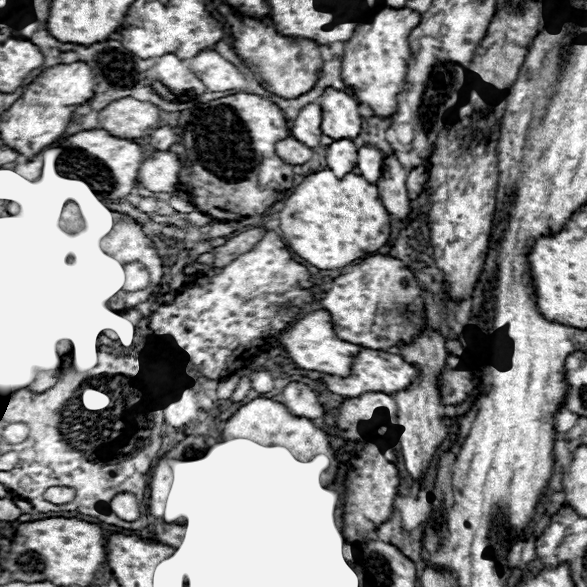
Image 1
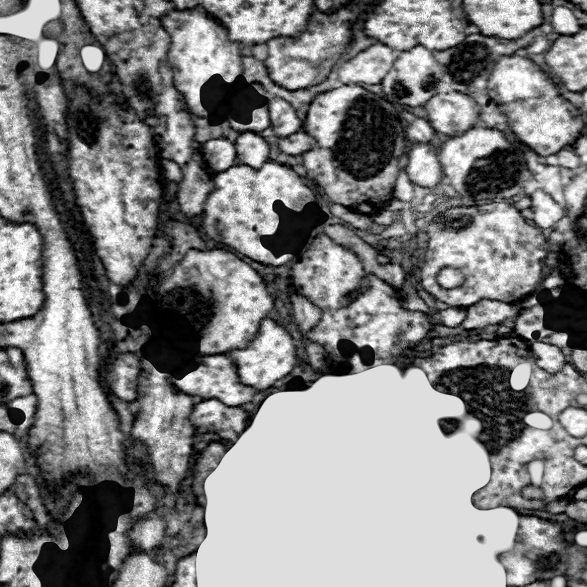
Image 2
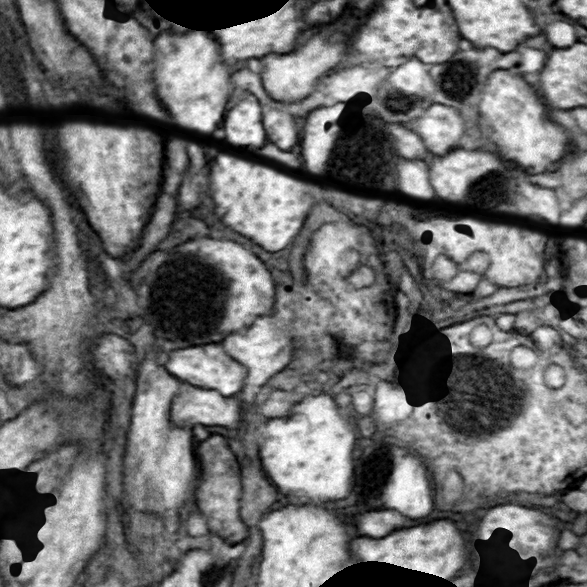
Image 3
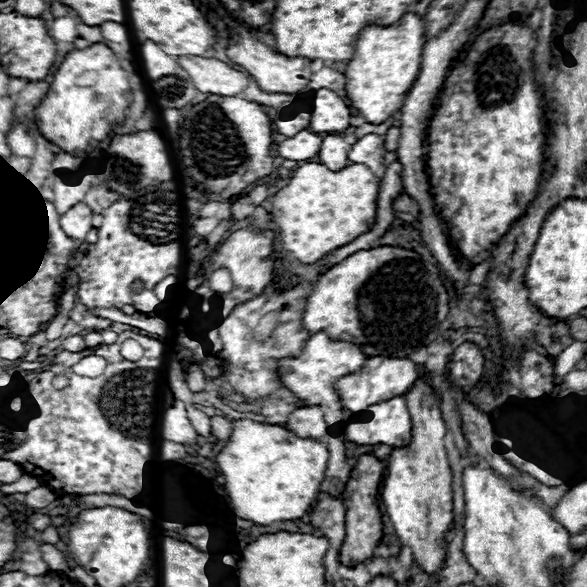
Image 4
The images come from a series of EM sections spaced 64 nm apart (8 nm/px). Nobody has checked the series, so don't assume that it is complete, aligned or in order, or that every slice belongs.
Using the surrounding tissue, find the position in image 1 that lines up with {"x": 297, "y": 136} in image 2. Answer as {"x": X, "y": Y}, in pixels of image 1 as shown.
{"x": 297, "y": 144}

